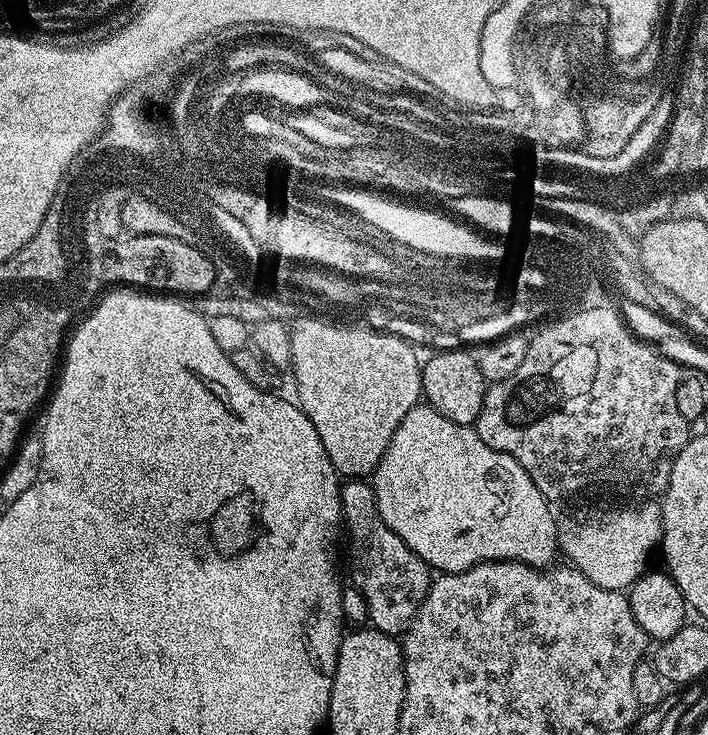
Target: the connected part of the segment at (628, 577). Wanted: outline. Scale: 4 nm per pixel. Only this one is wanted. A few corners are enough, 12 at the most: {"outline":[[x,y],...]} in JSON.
{"outline":[[655,499],[584,512],[558,548],[594,586],[624,592],[664,539]]}

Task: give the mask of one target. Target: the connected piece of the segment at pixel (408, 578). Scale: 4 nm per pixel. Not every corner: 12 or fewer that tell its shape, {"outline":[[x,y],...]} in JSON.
{"outline":[[371,483],[340,486],[351,587],[371,627],[408,631],[434,579],[382,522]]}

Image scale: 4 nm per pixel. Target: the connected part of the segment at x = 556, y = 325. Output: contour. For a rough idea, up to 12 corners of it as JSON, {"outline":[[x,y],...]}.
{"outline":[[612,312],[531,337],[474,425],[549,502],[663,493],[680,365]]}

